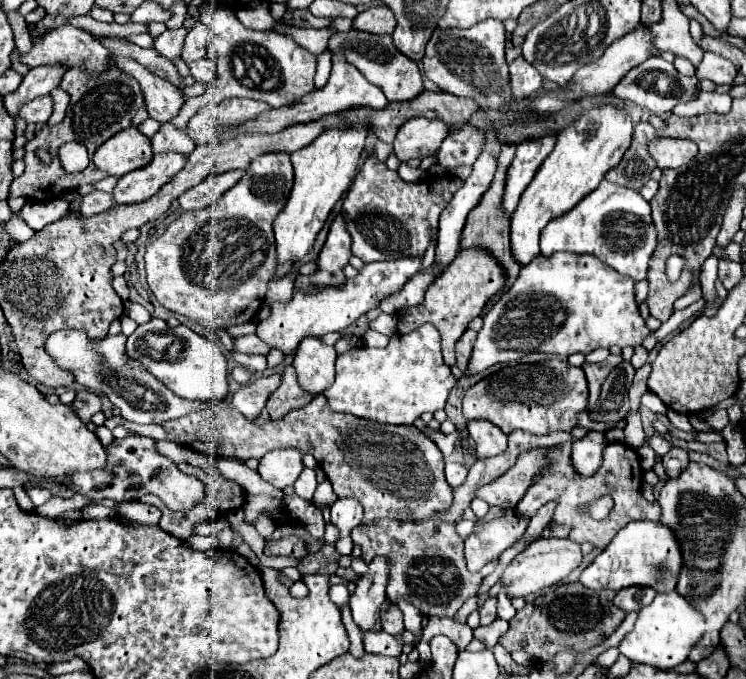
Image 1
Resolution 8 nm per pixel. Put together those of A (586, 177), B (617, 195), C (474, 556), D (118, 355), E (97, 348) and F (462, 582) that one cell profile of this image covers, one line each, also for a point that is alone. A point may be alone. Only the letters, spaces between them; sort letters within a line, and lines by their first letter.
A
B
C
D E
F

